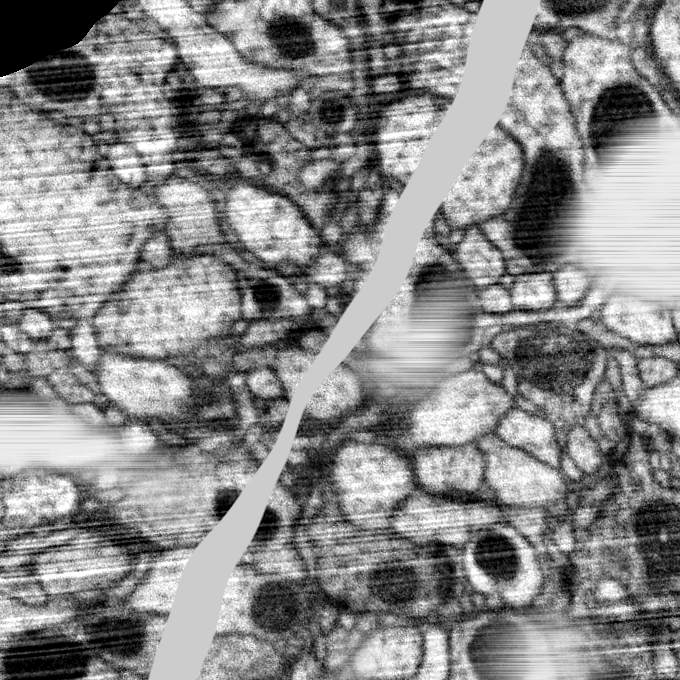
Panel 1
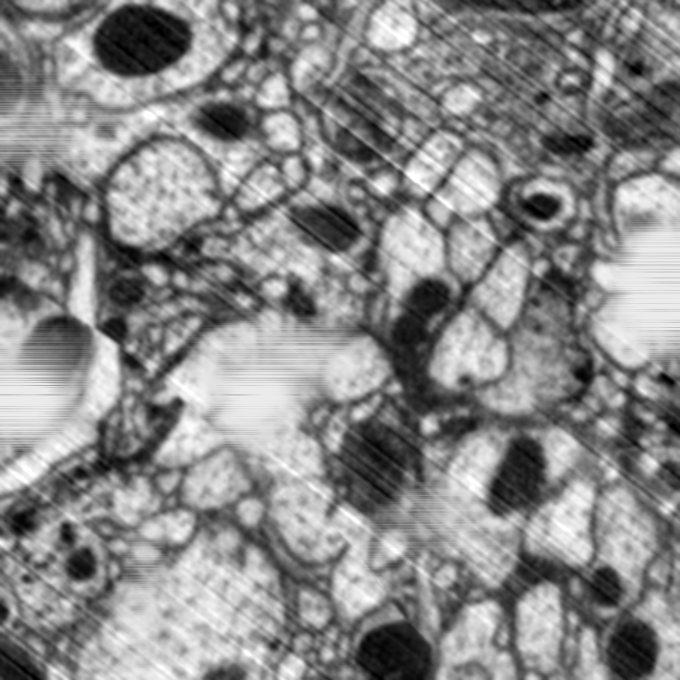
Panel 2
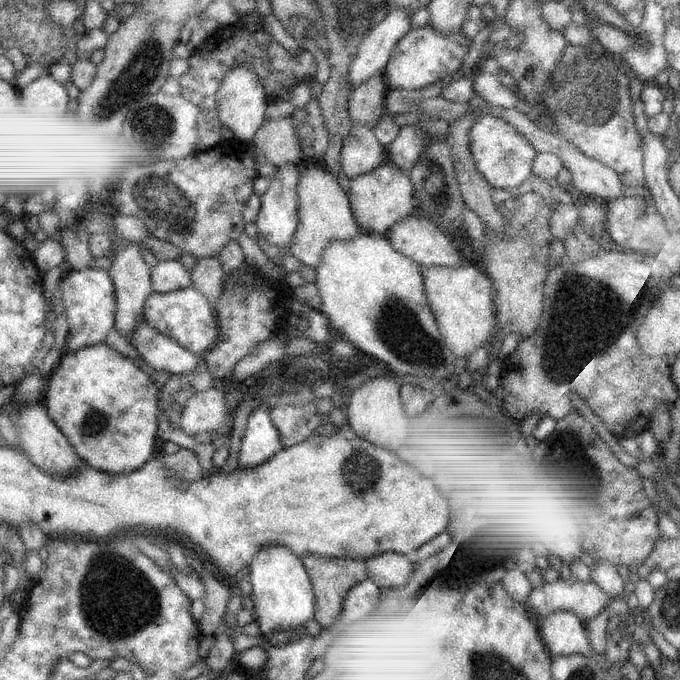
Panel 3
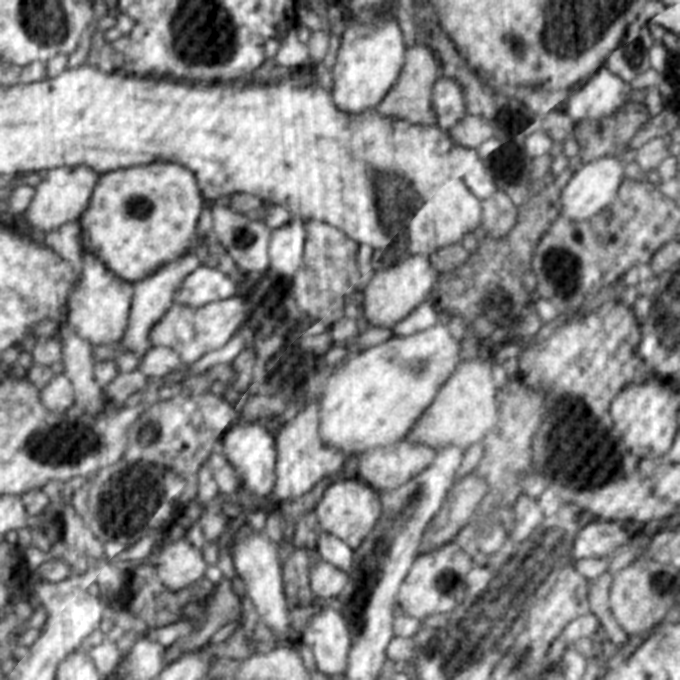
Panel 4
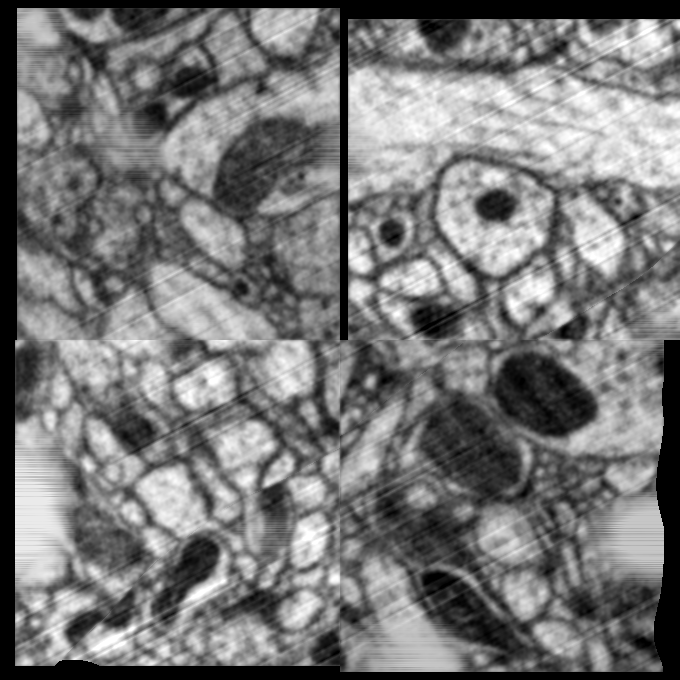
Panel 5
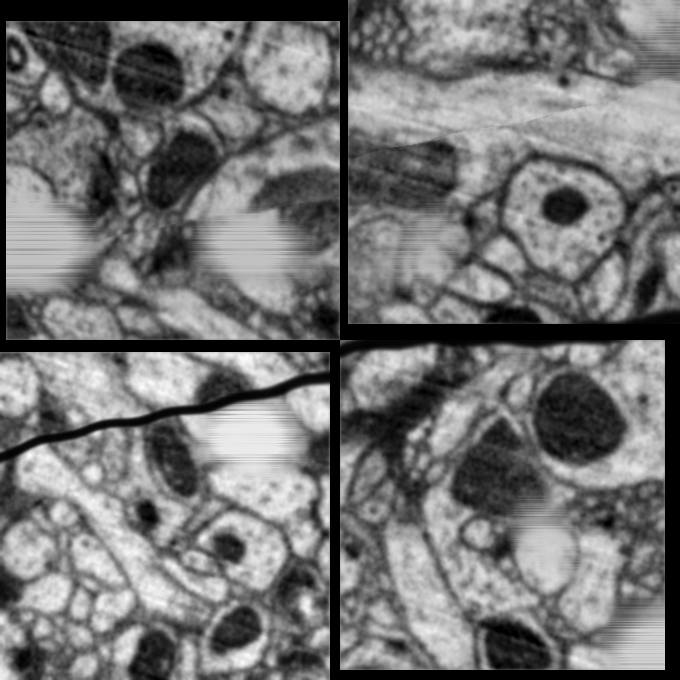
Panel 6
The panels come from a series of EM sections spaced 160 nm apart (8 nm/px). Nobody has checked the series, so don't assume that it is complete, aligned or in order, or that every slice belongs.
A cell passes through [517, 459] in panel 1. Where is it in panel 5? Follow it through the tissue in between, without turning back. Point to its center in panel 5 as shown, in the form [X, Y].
[290, 371]

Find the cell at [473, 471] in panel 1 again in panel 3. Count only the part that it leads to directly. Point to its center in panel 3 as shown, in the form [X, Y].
[377, 199]

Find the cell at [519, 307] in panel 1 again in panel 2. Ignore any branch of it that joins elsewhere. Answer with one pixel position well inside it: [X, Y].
[281, 129]

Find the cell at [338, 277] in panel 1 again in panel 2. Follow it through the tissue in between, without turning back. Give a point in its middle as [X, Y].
[270, 319]

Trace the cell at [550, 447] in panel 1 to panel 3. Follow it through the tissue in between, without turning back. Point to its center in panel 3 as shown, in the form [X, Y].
[277, 220]

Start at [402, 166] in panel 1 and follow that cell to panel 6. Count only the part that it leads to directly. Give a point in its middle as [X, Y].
[565, 216]

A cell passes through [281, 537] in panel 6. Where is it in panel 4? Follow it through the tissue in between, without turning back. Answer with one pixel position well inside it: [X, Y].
[435, 584]

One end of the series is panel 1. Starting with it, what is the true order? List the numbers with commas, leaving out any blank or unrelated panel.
1, 2, 3, 4, 5, 6

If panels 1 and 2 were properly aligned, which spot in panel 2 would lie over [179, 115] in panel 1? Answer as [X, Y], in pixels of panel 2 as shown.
[126, 474]

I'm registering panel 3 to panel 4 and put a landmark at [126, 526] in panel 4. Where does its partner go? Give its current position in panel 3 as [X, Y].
[163, 109]

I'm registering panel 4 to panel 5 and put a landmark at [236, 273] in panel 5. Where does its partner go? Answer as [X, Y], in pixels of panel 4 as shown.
[381, 316]

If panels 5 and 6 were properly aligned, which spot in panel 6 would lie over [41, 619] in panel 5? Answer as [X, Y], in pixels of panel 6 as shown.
[100, 679]

